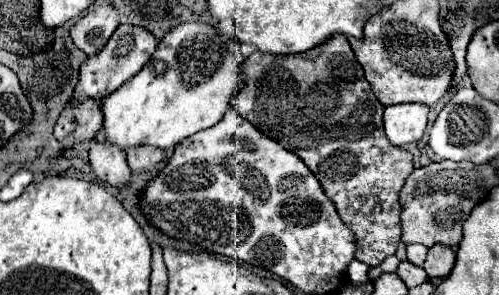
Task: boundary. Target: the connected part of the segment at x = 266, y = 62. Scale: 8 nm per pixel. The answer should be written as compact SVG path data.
M333 36L325 44L291 56L273 56L253 52L243 62L245 88L235 96L235 110L249 120L259 132L279 142L285 150L297 154L303 164L315 174L327 198L333 200L339 218L353 230L357 250L355 260L367 266L379 266L387 256L395 254L401 240L401 208L399 190L413 172L413 154L393 146L383 132L383 106L371 92L363 76L351 44L345 36Z

